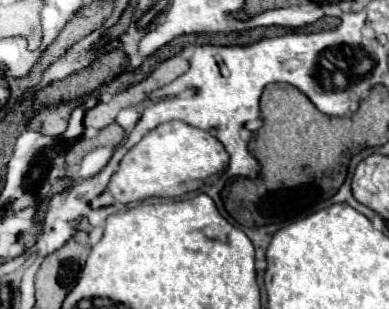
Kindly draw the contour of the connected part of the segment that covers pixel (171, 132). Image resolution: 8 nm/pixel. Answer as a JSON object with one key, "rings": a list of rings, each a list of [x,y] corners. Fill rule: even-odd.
{"rings":[[[169,121],[149,131],[127,151],[117,173],[109,181],[109,193],[123,205],[149,197],[181,197],[201,189],[209,177],[221,175],[227,165],[229,153],[217,137],[183,121]]]}

